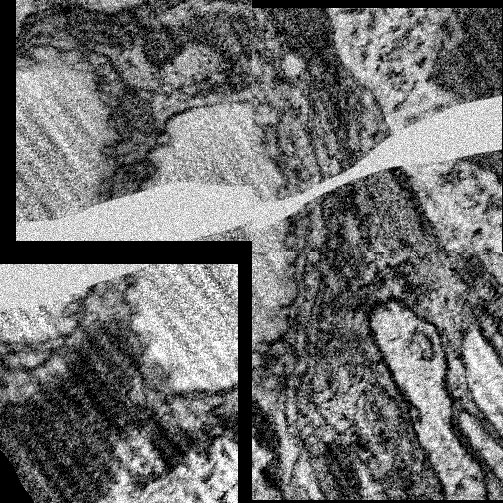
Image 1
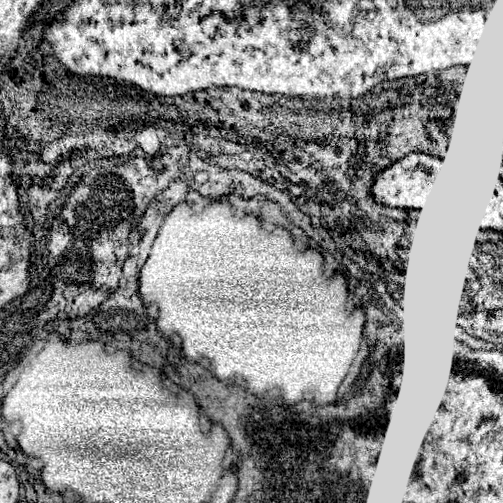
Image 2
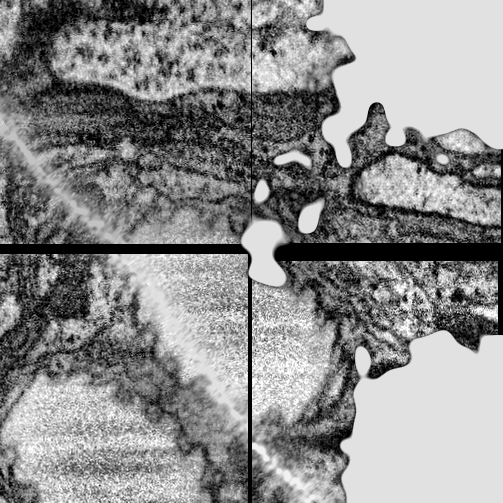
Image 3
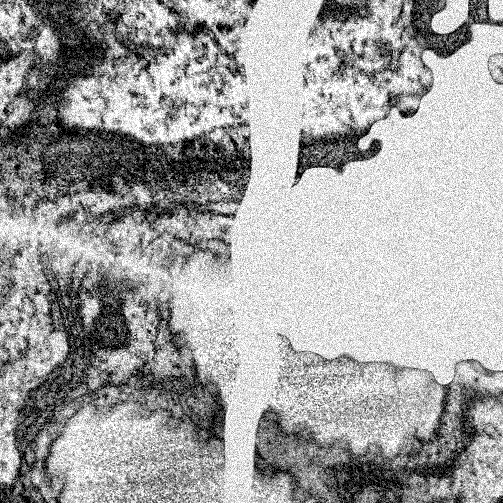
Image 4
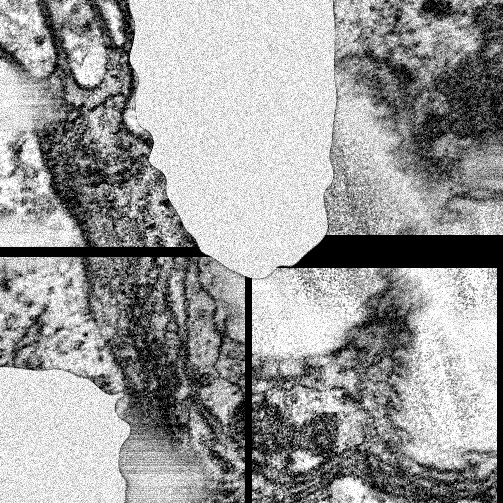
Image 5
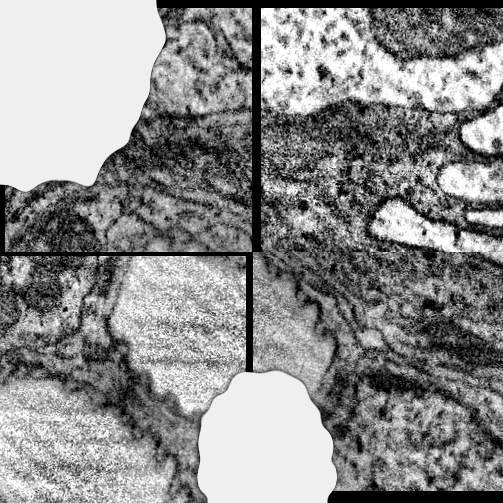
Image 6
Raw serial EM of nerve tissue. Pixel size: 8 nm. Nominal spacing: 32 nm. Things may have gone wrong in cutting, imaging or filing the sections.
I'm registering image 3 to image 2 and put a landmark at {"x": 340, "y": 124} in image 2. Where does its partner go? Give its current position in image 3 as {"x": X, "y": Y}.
{"x": 307, "y": 124}

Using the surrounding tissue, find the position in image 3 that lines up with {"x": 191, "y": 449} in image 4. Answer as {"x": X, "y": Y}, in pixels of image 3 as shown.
{"x": 135, "y": 420}

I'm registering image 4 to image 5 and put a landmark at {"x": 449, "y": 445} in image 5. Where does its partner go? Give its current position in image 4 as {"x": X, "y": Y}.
{"x": 77, "y": 455}

